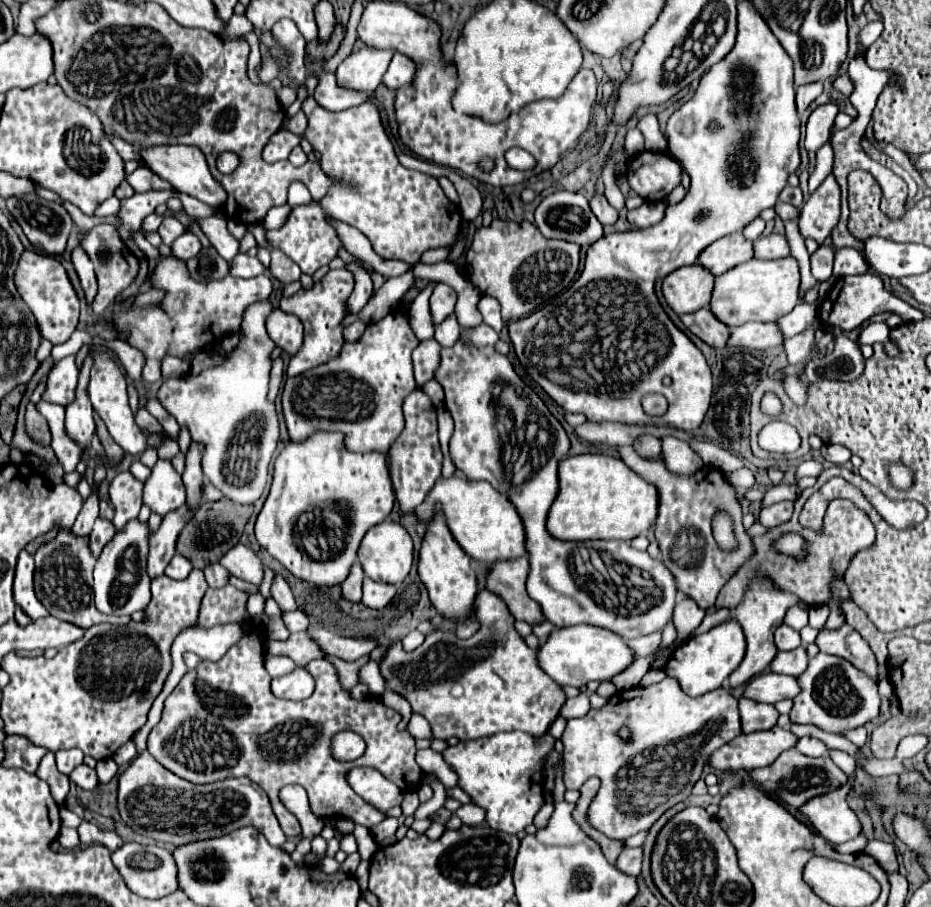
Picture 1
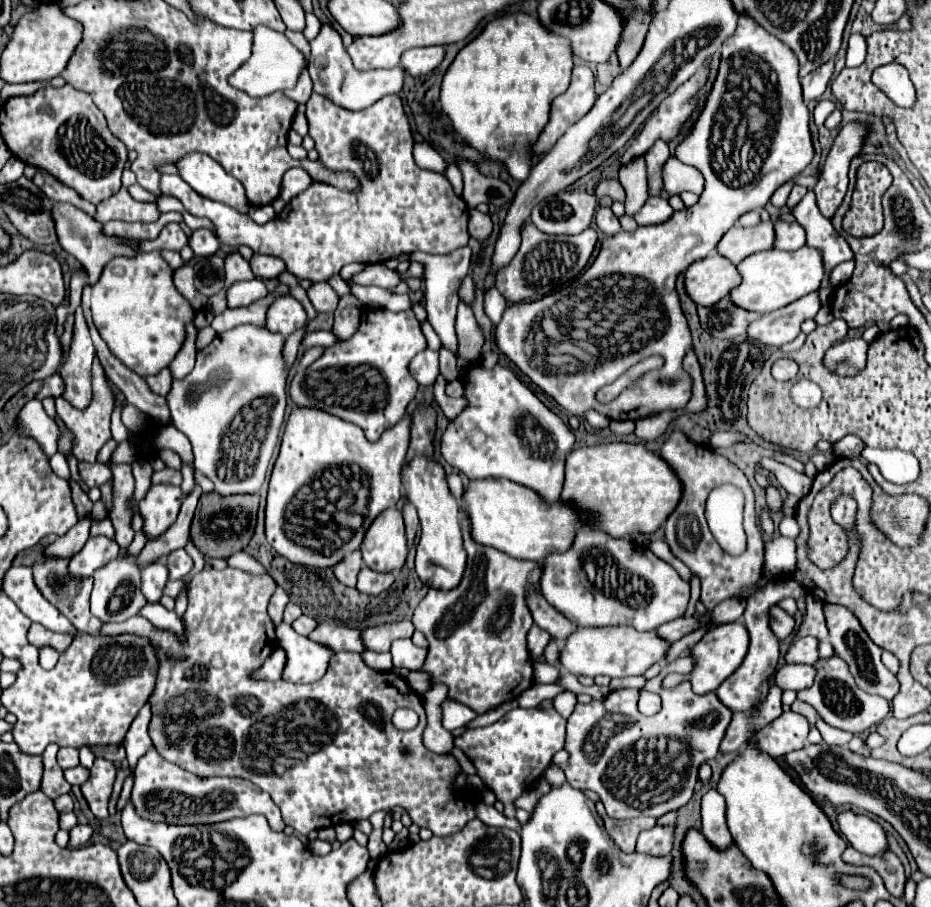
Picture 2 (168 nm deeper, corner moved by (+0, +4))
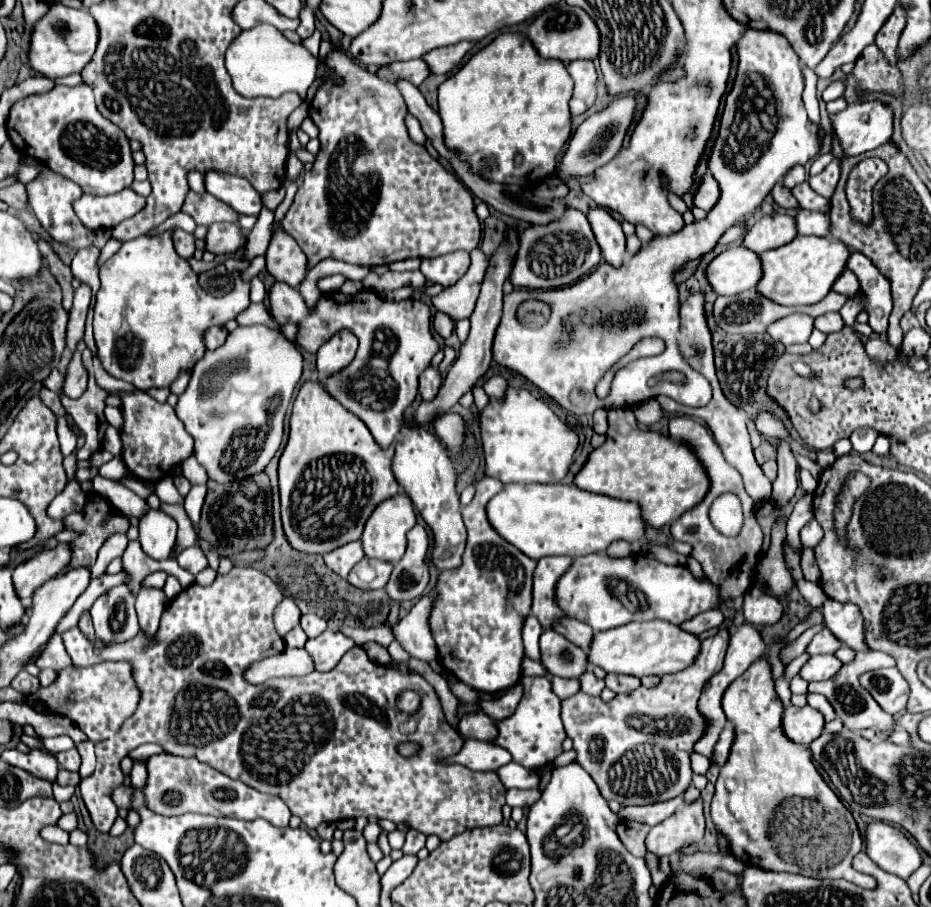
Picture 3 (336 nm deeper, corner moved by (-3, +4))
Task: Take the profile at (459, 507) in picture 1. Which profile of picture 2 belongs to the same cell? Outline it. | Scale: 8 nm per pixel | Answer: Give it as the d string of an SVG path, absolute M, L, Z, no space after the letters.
M503 478L471 480L461 500L473 542L497 548L517 560L541 562L553 552L565 552L579 528L579 516L567 504L553 502L547 508L533 490Z

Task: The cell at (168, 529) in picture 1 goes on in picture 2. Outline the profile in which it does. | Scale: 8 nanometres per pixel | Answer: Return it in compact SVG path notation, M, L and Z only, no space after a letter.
M161 562L149 564L141 570L141 576L143 576L141 590L147 598L147 602L159 602L161 592L163 592L165 582L167 582L167 566Z

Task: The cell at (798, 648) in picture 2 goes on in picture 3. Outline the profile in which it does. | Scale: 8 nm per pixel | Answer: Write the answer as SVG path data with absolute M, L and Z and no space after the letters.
M824 628L814 636L814 640L806 650L808 654L834 654L840 646L842 646L842 640L836 640L836 636L832 636L828 628Z

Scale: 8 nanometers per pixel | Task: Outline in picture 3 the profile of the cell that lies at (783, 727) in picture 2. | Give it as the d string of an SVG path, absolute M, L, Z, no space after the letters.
M808 704L802 708L790 706L784 710L782 724L784 724L784 732L790 740L800 742L800 744L810 744L824 730L824 716Z

